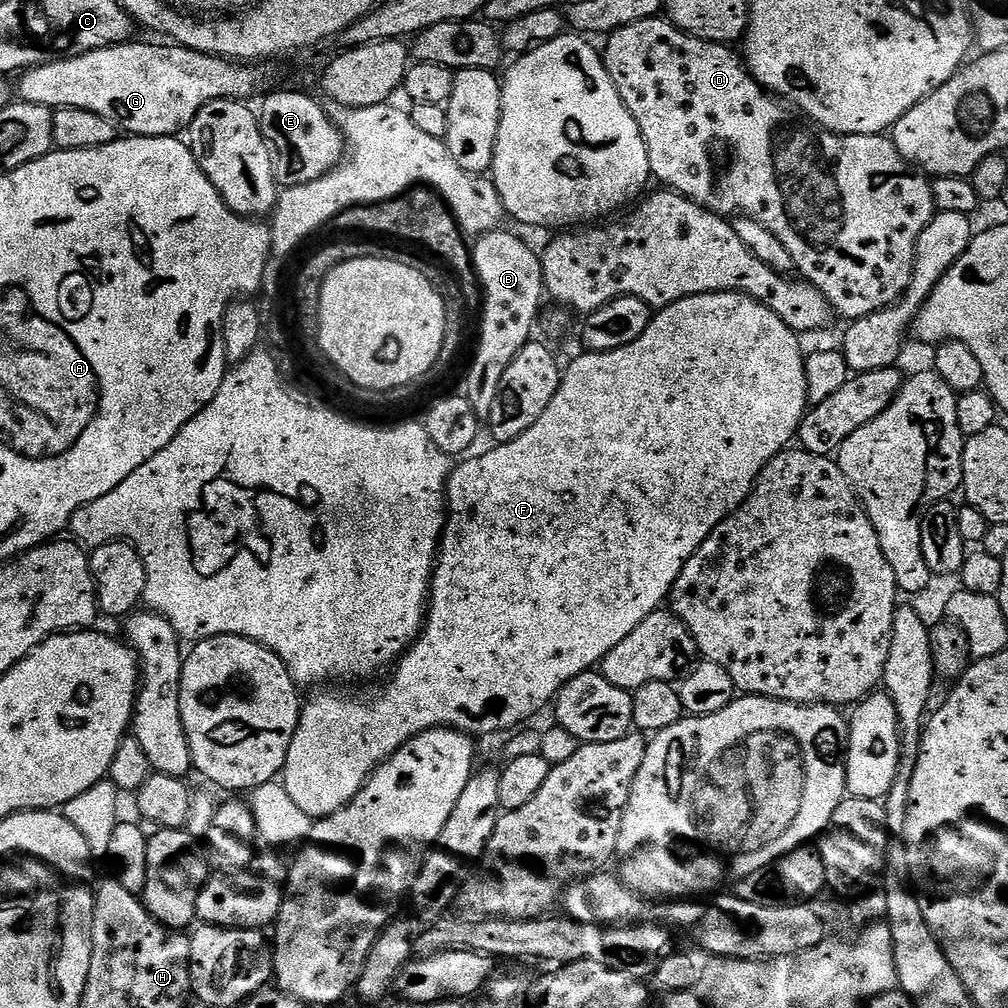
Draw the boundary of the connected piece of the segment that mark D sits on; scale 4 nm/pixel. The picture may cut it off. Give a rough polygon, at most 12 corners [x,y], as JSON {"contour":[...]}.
{"contour":[[667,18],[604,65],[665,189],[751,216],[851,322],[937,210]]}

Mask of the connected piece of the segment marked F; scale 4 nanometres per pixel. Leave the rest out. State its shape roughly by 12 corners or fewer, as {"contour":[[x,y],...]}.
{"contour":[[682,298],[451,469],[420,637],[301,707],[313,821],[531,721],[793,443],[801,337]]}

